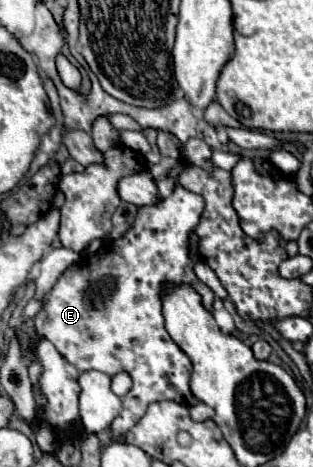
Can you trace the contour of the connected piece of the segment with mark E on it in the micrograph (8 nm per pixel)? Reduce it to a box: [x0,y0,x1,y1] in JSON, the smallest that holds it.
[34,185,214,439]

